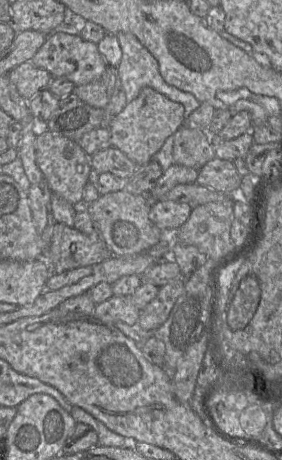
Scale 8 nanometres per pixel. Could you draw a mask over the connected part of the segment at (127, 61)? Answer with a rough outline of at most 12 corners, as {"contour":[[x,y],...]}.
{"contour":[[131,33],[116,34],[116,67],[127,103],[150,87],[184,107],[200,102],[167,84],[154,56]]}

